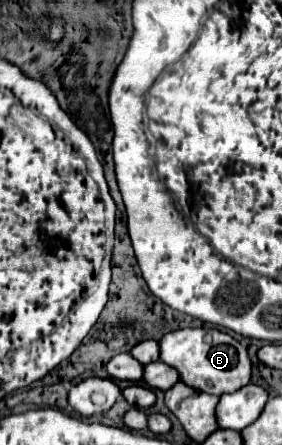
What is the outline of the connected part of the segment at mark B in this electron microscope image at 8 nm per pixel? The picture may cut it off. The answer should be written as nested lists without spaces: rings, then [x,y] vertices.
[[[178,329],[160,341],[160,359],[178,369],[182,381],[210,395],[234,393],[250,383],[252,361],[246,347],[222,329]]]

